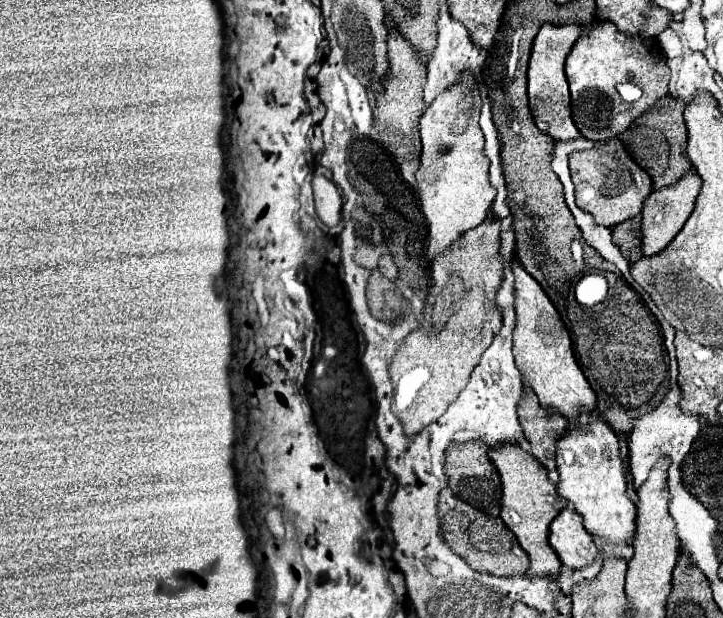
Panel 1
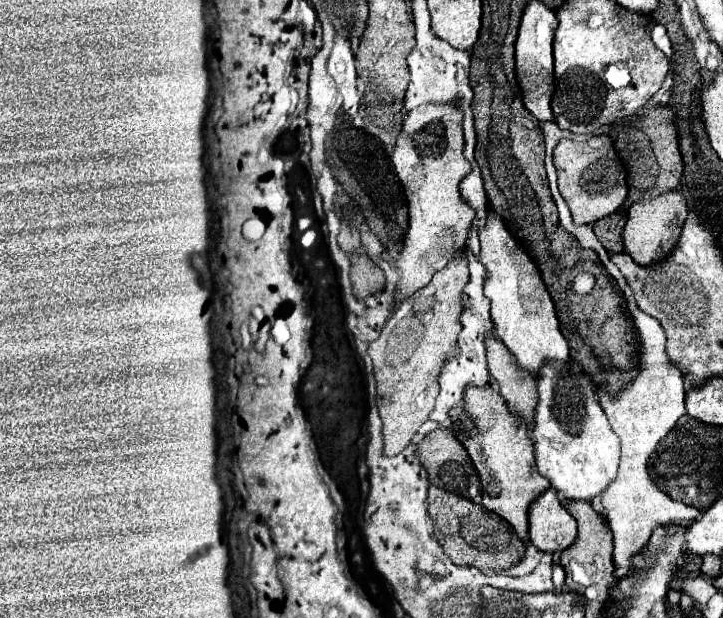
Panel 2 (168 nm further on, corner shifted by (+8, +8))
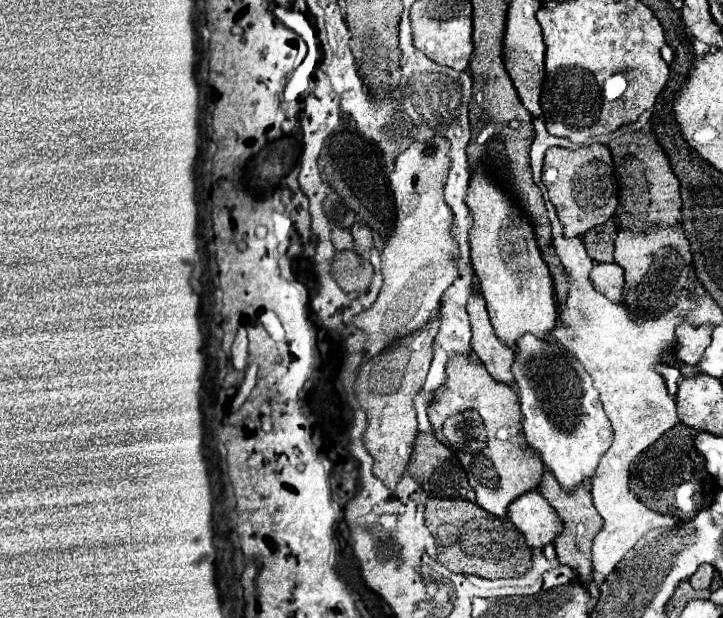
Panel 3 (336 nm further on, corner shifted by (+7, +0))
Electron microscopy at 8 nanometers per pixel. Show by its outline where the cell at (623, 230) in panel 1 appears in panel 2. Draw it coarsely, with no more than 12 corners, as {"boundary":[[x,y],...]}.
{"boundary":[[611,215],[593,223],[609,253],[623,251],[621,231],[627,217]]}

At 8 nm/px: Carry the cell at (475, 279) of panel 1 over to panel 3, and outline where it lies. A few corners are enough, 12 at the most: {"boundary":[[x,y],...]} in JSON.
{"boundary":[[440,315],[362,363],[374,475],[394,489],[418,435],[414,397]]}

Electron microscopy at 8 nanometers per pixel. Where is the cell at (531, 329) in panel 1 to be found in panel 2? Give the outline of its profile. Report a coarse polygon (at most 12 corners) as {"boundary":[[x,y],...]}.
{"boundary":[[489,209],[479,263],[519,367],[569,359],[539,269]]}

